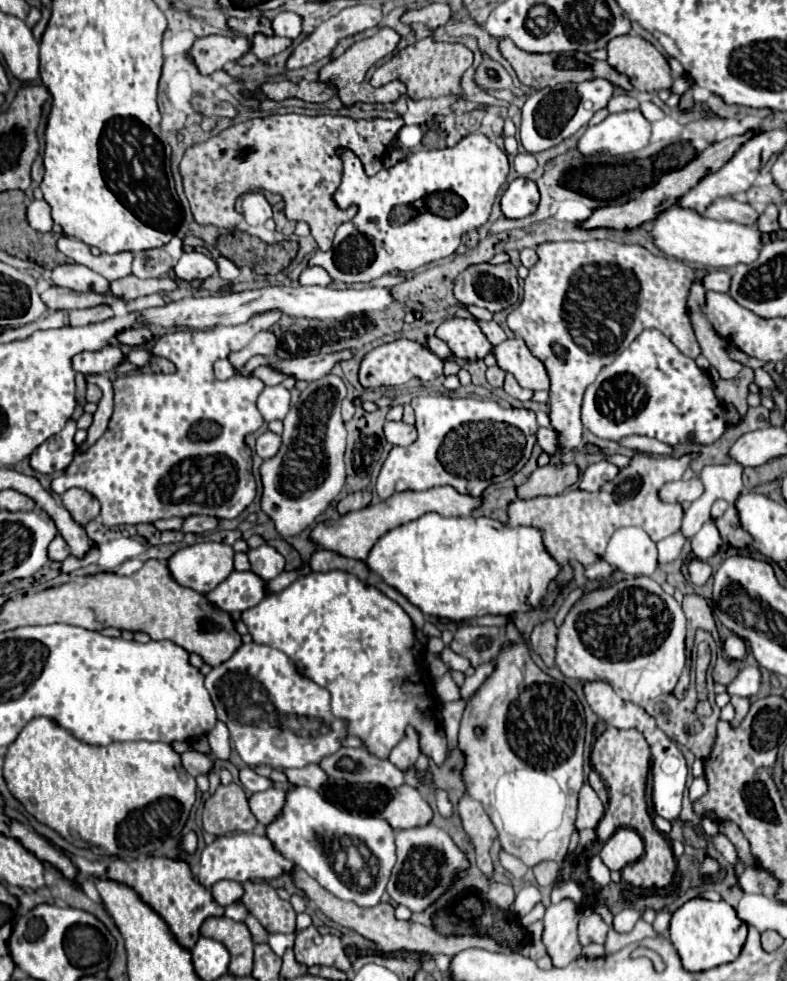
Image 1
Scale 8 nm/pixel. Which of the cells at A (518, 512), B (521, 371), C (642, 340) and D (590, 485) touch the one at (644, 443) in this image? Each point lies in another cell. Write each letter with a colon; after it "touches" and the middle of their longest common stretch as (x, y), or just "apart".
A: touches (654, 454)
B: apart
C: touches (647, 436)
D: apart

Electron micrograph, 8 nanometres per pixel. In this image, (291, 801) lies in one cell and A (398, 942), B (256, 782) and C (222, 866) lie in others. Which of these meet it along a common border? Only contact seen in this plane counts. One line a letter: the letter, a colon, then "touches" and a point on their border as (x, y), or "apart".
A: touches (331, 892)
B: apart
C: touches (278, 850)

